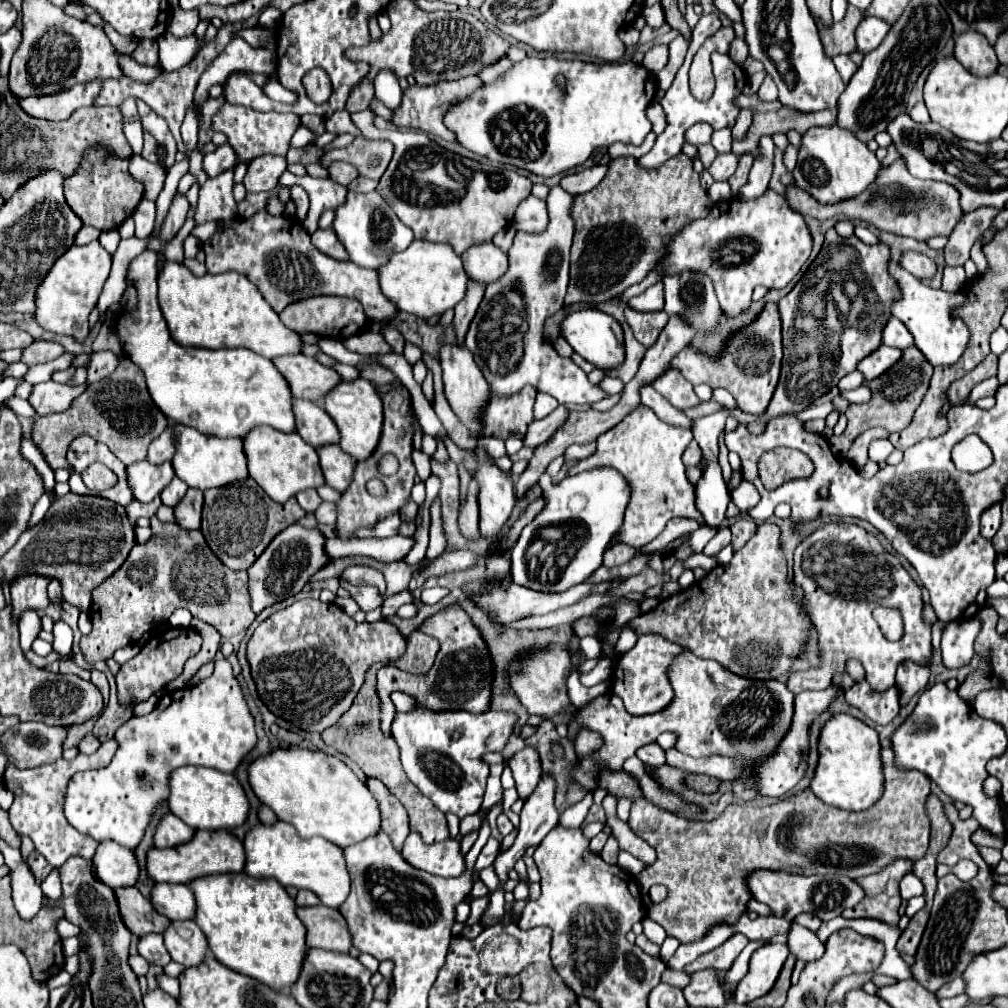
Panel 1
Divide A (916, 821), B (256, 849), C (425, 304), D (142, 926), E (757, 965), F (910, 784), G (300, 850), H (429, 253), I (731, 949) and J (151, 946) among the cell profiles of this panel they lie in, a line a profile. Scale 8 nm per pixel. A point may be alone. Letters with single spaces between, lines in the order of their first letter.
A F
B G
C H
D
E
I
J

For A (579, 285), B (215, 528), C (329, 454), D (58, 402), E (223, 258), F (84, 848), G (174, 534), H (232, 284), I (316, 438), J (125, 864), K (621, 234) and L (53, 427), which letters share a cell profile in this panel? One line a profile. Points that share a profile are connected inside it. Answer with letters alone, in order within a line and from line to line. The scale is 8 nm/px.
A K
B
C
D
E
F
G
H
I
J
L

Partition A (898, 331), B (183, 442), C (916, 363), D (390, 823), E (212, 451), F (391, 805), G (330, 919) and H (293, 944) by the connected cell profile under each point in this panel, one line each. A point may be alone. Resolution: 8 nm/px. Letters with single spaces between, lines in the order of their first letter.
A
B E
C
D F
G
H

